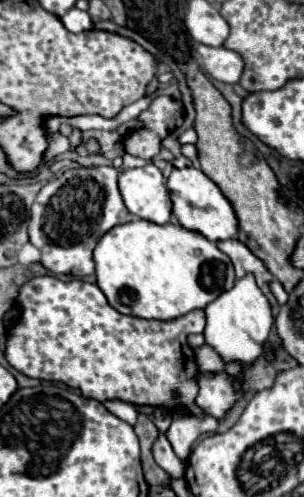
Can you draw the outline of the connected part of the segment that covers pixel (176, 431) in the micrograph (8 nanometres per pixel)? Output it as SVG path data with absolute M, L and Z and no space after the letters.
M212 417L206 419L174 419L168 429L168 439L174 447L174 453L180 459L188 459L192 443L206 433L214 433L218 429L218 421Z

